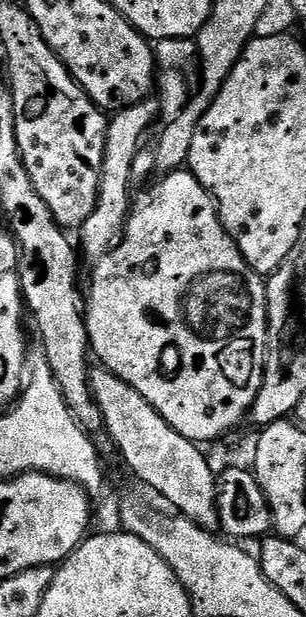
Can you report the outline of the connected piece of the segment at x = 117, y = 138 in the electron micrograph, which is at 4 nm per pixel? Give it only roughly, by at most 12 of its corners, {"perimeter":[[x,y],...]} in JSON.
{"perimeter":[[147,98],[109,121],[98,206],[81,251],[107,256],[132,211],[132,162],[159,115]]}

